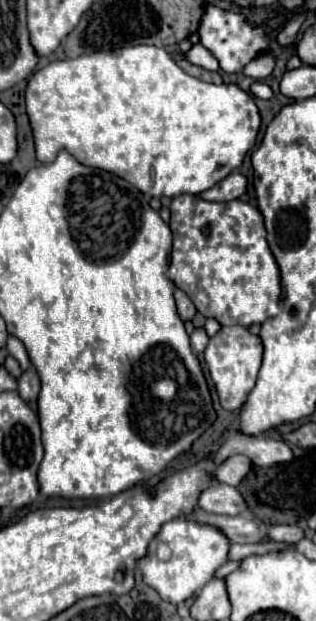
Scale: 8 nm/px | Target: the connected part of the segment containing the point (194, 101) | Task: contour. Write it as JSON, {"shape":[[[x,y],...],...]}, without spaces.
{"shape":[[[146,44],[124,46],[124,48],[118,48],[118,50],[96,50],[96,52],[90,52],[90,54],[82,54],[78,58],[72,58],[72,60],[50,62],[48,66],[38,70],[28,80],[24,100],[26,100],[26,114],[30,118],[32,140],[34,140],[34,146],[36,146],[36,158],[40,162],[52,162],[52,160],[56,160],[56,154],[60,150],[66,150],[80,164],[92,166],[92,168],[100,168],[100,170],[106,170],[106,172],[110,172],[114,176],[120,176],[120,178],[128,180],[132,186],[136,186],[140,192],[150,194],[154,198],[162,198],[162,196],[174,198],[174,196],[180,196],[180,194],[200,194],[200,192],[212,188],[212,184],[218,184],[220,180],[224,180],[224,176],[228,176],[232,170],[236,170],[242,164],[246,152],[250,148],[254,148],[256,136],[258,136],[258,130],[260,130],[260,114],[258,114],[258,108],[256,108],[256,104],[254,104],[254,100],[252,100],[252,96],[248,92],[244,92],[244,90],[240,90],[238,86],[232,86],[232,84],[216,86],[216,84],[202,82],[202,80],[186,74],[170,58],[170,54],[164,48],[146,46]]]}

